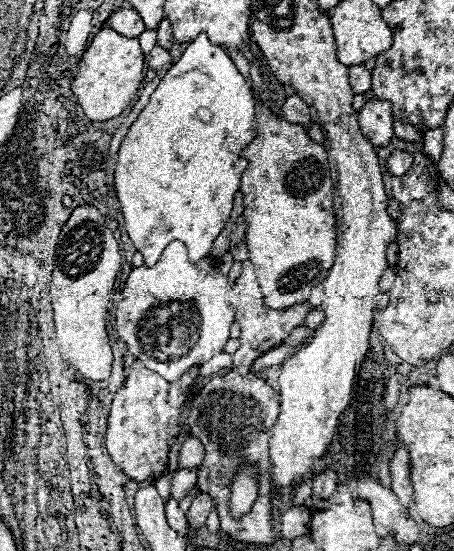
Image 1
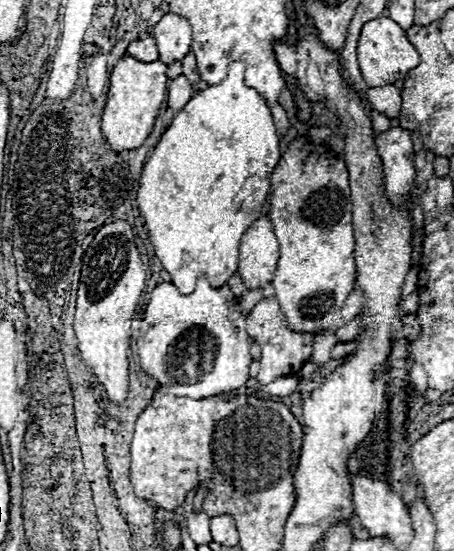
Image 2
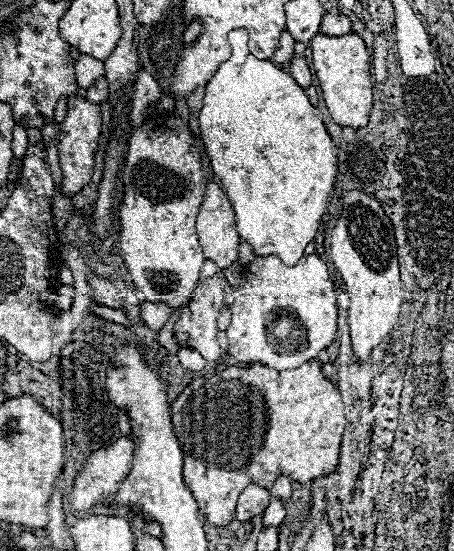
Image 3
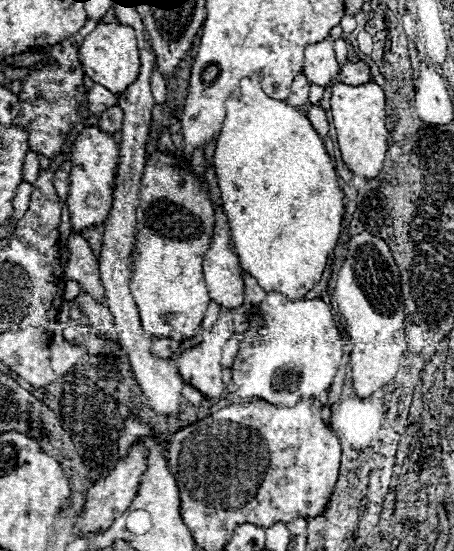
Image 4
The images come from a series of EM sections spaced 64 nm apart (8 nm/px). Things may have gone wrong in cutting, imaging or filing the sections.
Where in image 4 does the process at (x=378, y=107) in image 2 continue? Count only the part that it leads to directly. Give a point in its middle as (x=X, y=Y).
(x=100, y=100)

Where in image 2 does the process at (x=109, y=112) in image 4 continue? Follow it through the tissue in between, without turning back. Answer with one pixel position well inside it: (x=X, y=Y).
(x=379, y=123)

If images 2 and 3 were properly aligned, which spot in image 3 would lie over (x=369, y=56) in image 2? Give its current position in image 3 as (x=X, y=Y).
(x=107, y=29)

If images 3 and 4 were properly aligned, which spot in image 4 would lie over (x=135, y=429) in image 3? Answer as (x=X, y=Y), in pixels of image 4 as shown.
(x=132, y=464)

